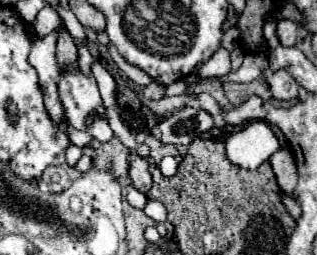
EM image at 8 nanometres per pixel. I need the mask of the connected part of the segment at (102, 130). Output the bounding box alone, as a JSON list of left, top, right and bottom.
[89,121,113,143]

